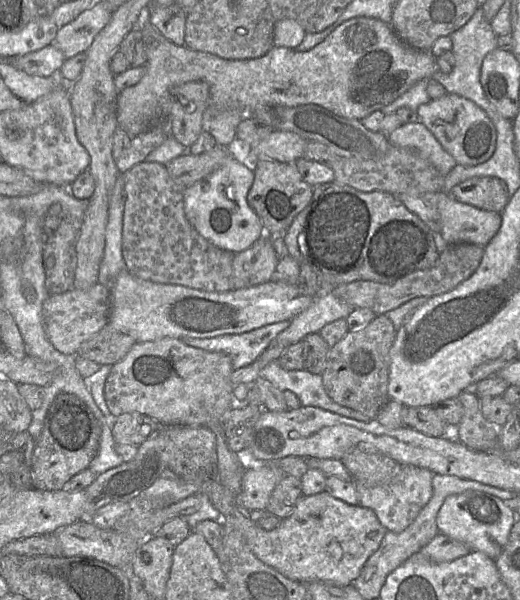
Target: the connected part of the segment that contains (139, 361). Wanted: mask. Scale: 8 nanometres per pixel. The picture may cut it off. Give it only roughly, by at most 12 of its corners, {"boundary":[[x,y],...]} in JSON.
{"boundary":[[169,337],[112,366],[113,417],[220,423],[234,407],[229,355]]}

